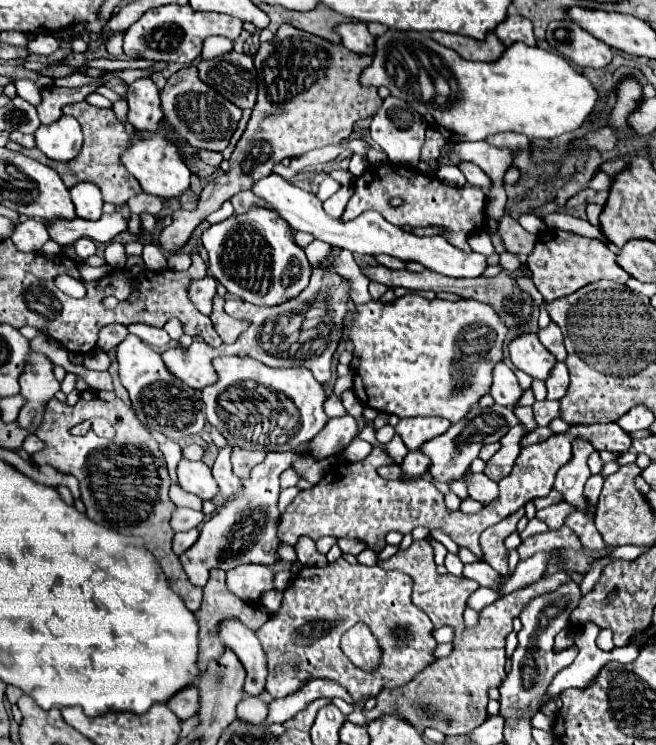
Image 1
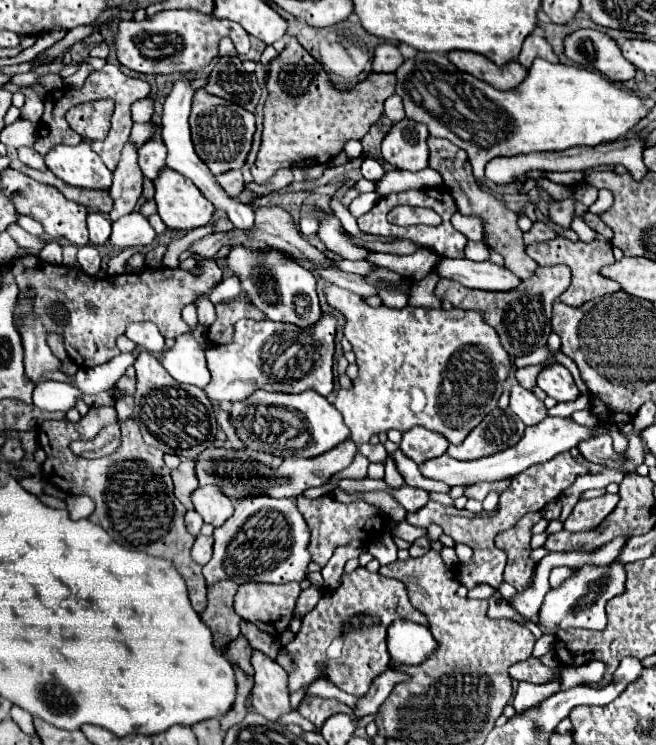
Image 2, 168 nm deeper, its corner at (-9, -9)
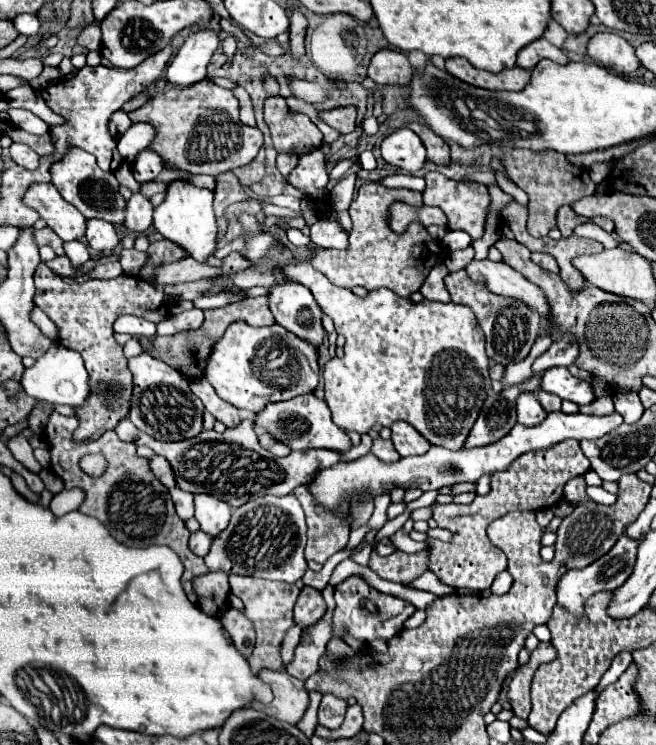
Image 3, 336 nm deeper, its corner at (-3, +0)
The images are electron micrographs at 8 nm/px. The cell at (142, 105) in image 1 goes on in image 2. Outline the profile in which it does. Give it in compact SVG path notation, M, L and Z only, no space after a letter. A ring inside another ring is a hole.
M154 124L154 134L148 142L144 142L138 150L138 164L142 168L142 174L154 180L158 176L158 168L164 168L166 164L166 146L162 144L162 128Z

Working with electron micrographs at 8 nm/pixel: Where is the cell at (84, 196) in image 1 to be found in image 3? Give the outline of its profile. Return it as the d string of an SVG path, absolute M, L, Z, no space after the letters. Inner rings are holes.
M88 219L88 229L86 229L86 239L90 249L98 253L110 253L118 245L118 235L112 223L106 223L102 219Z

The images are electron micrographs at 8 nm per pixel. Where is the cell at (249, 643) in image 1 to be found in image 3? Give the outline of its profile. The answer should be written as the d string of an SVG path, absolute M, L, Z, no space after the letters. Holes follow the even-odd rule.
M262 669L258 675L262 681L266 681L272 687L274 701L270 705L256 703L254 709L266 711L266 715L272 715L274 719L280 719L284 723L296 725L304 717L310 705L310 697L304 687L304 681L288 675L286 671L278 673L278 671Z

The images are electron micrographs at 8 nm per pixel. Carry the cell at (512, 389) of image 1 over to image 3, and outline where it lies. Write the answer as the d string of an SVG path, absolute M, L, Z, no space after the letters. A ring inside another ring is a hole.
M522 393L518 397L516 411L518 411L518 423L524 427L536 427L546 419L546 411L542 409L534 393Z

